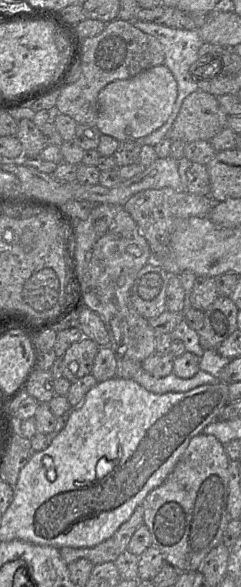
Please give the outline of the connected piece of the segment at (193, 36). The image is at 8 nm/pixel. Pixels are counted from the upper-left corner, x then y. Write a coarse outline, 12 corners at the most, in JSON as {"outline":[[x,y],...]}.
{"outline":[[133,21],[162,44],[177,82],[166,123],[144,137],[155,146],[168,136],[184,99],[199,90],[194,71],[204,44],[199,31]]}

